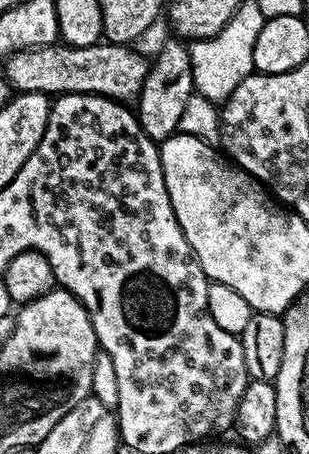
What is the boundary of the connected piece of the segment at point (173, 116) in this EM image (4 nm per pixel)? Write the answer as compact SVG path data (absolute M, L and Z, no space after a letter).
M172 37L172 40L157 53L156 60L151 60L148 76L135 104L137 107L134 107L134 114L140 120L140 127L146 133L146 137L150 137L153 143L159 145L171 135L177 134L180 131L186 101L190 101L193 93L189 44Z

